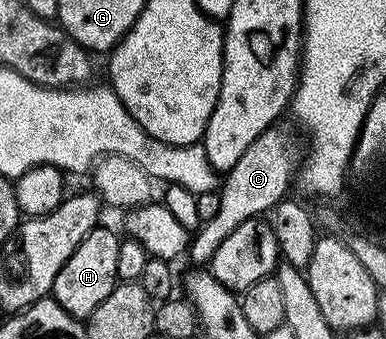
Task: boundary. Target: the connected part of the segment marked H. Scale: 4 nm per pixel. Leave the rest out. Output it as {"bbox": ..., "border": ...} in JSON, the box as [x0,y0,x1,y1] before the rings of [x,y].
{"bbox":[51,227,121,319],"border":[[[96,227],[77,243],[77,251],[65,259],[65,267],[57,271],[57,279],[53,283],[51,293],[55,302],[61,307],[65,307],[67,313],[73,316],[86,319],[93,311],[97,311],[97,306],[107,298],[109,291],[113,291],[119,276],[117,275],[117,247],[121,237],[111,229]]]}

